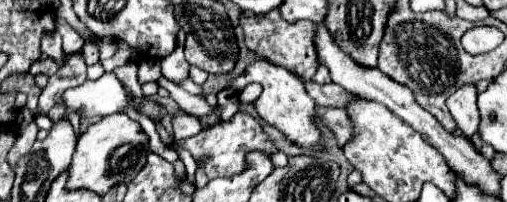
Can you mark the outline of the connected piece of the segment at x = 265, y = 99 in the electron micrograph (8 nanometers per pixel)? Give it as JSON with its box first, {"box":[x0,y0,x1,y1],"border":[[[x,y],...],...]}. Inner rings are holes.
{"box":[228,60,320,148],"border":[[[254,60],[250,66],[246,66],[246,70],[240,76],[230,80],[228,88],[232,88],[234,92],[242,92],[244,86],[252,82],[258,82],[262,86],[262,94],[254,102],[254,108],[266,122],[270,122],[280,132],[284,132],[288,140],[304,148],[320,148],[320,132],[314,122],[316,104],[314,100],[310,100],[310,96],[304,90],[304,82],[294,72],[288,72],[282,66],[274,66],[268,60]]]}

